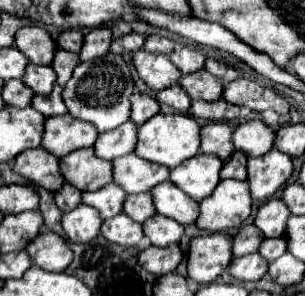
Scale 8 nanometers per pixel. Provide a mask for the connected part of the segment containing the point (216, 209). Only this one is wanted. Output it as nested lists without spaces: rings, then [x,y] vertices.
[[[224,179],[214,193],[200,201],[200,217],[196,225],[204,231],[226,231],[240,227],[252,213],[250,185],[246,181]]]

